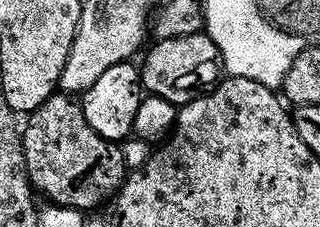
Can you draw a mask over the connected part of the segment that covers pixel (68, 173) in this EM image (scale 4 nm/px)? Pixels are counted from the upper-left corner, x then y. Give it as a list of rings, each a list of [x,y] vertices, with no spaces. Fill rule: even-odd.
[[[58,92],[40,103],[29,115],[30,123],[26,130],[21,131],[22,153],[26,173],[33,189],[50,198],[66,198],[73,186],[78,186],[78,198],[82,202],[98,202],[115,193],[121,187],[127,173],[128,166],[122,163],[122,154],[118,148],[112,148],[111,143],[92,132],[88,120],[84,120],[82,107],[73,97]]]

